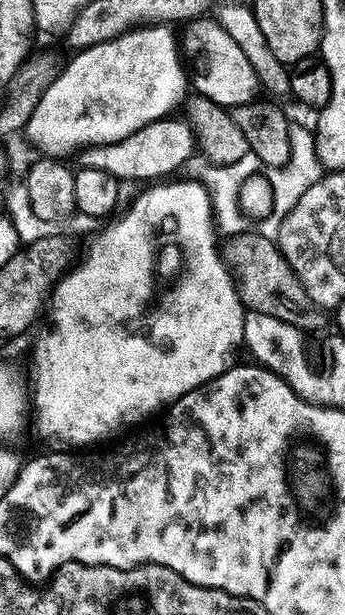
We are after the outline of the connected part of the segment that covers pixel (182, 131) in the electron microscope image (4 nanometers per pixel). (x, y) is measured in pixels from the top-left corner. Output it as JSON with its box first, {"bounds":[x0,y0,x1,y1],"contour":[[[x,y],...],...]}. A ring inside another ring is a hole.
{"bounds":[82,117,193,181],"contour":[[[168,117],[163,120],[162,126],[164,126],[164,139],[154,139],[152,137],[151,126],[138,129],[130,137],[126,137],[122,141],[117,143],[103,143],[100,147],[89,147],[83,152],[84,160],[82,160],[83,166],[100,168],[103,171],[110,173],[118,181],[125,181],[124,179],[156,179],[159,175],[168,175],[171,171],[176,171],[188,158],[191,157],[193,149],[193,140],[189,138],[190,131],[187,126],[184,126],[177,131],[175,123]]]}

